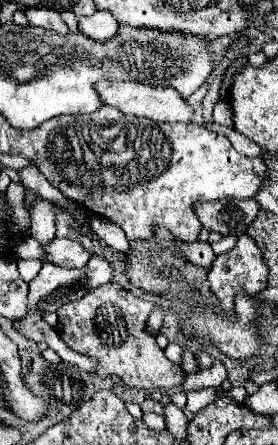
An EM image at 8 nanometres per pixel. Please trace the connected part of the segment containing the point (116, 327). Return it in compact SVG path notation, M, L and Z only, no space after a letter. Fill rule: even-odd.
M105 283L93 291L89 291L83 299L79 301L71 301L67 305L61 307L61 315L59 315L59 325L57 325L57 335L77 353L95 357L99 361L97 367L97 375L101 377L111 377L117 375L125 385L129 387L137 387L137 389L163 389L163 391L171 391L175 385L183 383L183 371L179 365L171 365L171 361L163 355L163 349L159 349L159 345L155 343L155 337L151 337L145 329L147 329L147 317L153 311L153 305L145 299L137 299L131 291L125 291L121 285L117 283Z

